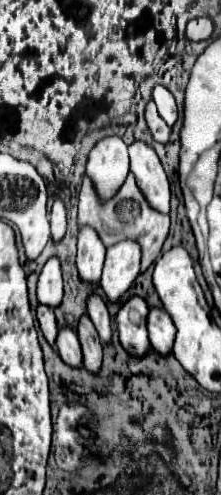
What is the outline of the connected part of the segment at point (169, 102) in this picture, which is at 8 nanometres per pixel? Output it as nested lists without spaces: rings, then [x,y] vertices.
[[[156,86],[152,96],[158,106],[158,114],[166,120],[168,126],[174,126],[178,120],[178,108],[176,108],[176,102],[174,102],[174,96],[170,94],[170,90],[166,90],[164,86]]]

